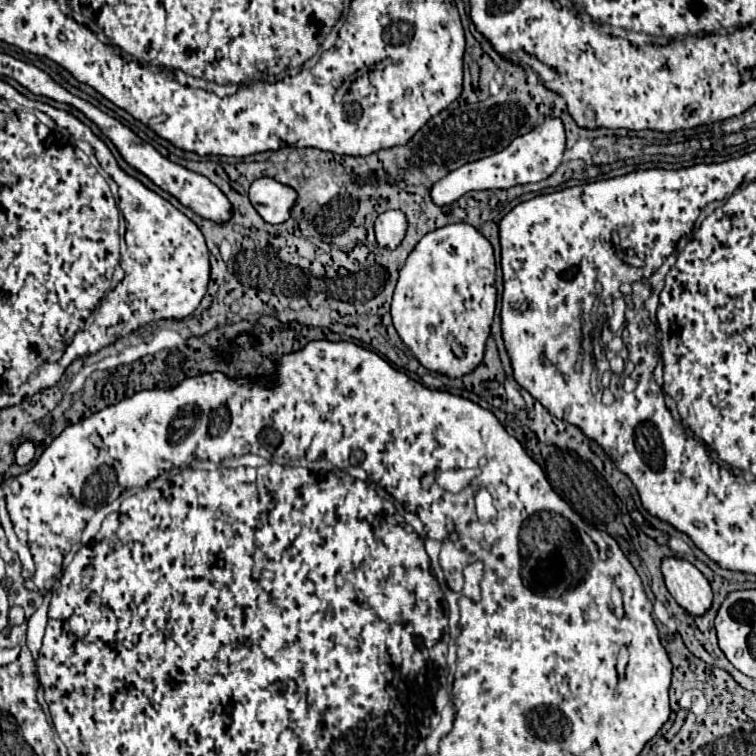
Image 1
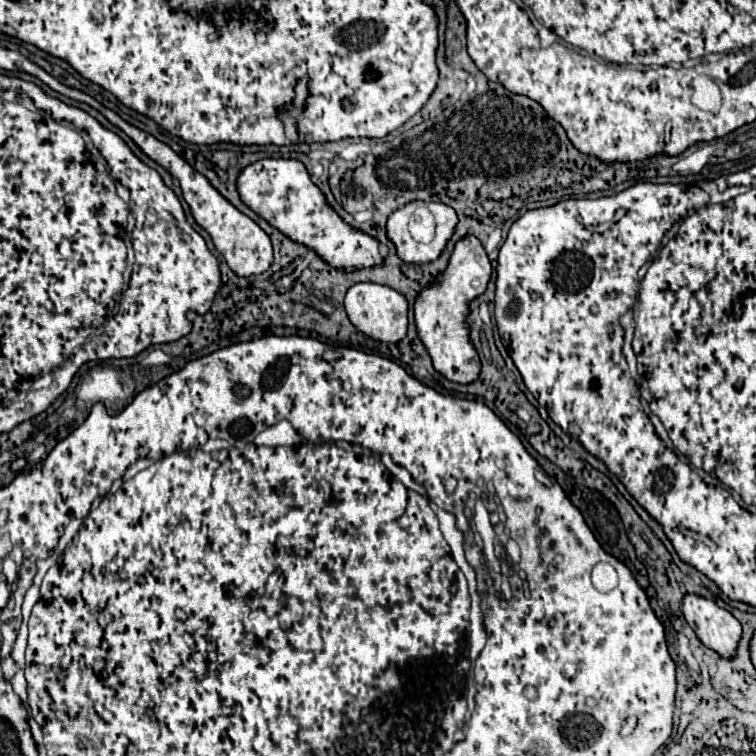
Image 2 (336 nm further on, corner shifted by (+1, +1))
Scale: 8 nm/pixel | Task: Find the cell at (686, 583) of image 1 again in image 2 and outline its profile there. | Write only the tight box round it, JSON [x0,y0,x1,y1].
[681,594,741,658]

